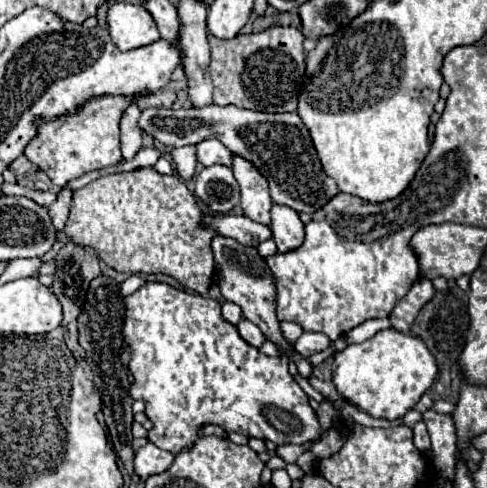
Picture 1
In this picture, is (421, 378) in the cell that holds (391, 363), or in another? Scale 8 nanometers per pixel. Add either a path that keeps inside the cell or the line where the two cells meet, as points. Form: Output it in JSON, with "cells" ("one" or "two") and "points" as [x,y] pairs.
{"cells":"one","points":[[425,374]]}

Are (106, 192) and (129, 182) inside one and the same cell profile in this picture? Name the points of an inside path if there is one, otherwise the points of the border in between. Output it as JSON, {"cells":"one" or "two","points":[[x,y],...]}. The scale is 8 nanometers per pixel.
{"cells":"one","points":[[119,177]]}

